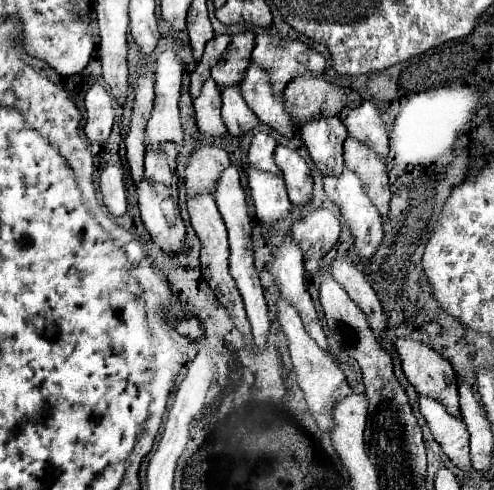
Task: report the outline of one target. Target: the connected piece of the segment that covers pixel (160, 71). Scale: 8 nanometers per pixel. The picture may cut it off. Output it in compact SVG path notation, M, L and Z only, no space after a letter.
M163 46L161 52L155 58L155 100L153 100L153 110L145 126L145 136L151 144L159 142L173 142L173 144L183 144L183 130L181 130L181 120L179 120L179 90L181 90L181 78L183 78L183 68L181 62L173 50L173 46Z

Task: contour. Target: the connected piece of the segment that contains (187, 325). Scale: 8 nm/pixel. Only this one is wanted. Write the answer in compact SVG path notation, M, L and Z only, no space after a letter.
M185 318L185 320L179 320L175 324L175 330L181 332L183 336L191 338L191 340L197 340L201 338L201 324L195 320L195 318Z

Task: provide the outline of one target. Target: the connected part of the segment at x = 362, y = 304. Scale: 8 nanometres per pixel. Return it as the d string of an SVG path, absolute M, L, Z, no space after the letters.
M335 258L329 264L329 270L331 270L333 278L345 288L349 298L365 312L371 330L379 338L383 328L385 328L385 316L383 316L383 310L381 310L381 302L375 296L373 288L367 284L365 276L345 258Z

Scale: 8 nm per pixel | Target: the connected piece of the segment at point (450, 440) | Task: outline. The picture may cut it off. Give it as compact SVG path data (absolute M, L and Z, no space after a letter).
M423 394L419 396L419 410L427 420L433 438L439 442L441 450L449 456L449 460L463 470L471 470L469 432L465 422L457 416L451 416L439 400Z

